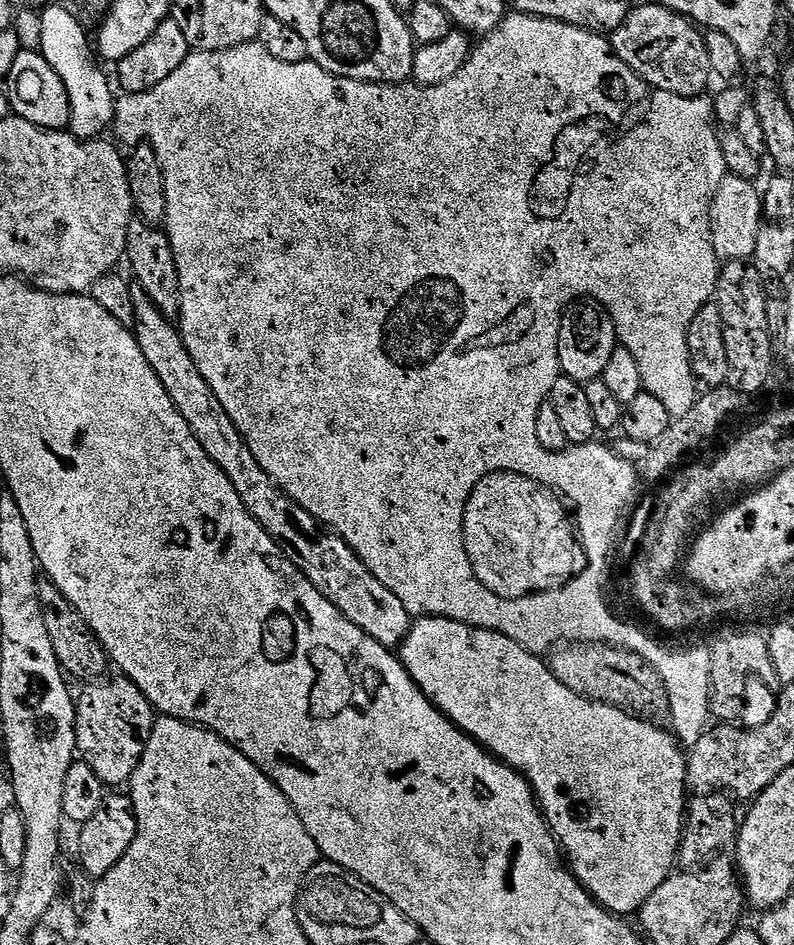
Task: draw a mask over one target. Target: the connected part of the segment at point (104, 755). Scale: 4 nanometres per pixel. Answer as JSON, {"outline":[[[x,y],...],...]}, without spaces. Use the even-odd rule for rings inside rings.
{"outline":[[[119,680],[119,683],[108,685],[107,689],[99,689],[95,686],[81,687],[78,693],[80,693],[80,697],[74,703],[77,753],[105,786],[111,786],[111,784],[127,785],[150,742],[150,734],[156,719],[150,717],[148,704],[145,704],[144,700],[141,699],[136,688],[122,680]]]}

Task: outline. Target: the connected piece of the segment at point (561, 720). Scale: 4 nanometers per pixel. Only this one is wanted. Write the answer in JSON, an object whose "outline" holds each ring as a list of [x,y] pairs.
{"outline":[[[421,616],[415,621],[413,627],[408,629],[408,635],[404,637],[399,649],[398,655],[404,662],[404,668],[412,675],[412,681],[427,694],[429,700],[444,713],[447,719],[451,720],[457,728],[460,728],[467,736],[472,737],[476,743],[482,745],[488,749],[497,760],[504,761],[509,768],[516,769],[521,776],[525,776],[528,780],[528,784],[531,786],[532,791],[535,792],[538,801],[538,807],[544,814],[544,819],[548,821],[548,826],[552,830],[552,835],[555,836],[557,844],[560,845],[563,855],[566,857],[567,863],[570,865],[571,871],[574,873],[577,880],[584,885],[584,889],[588,891],[588,895],[600,905],[601,908],[608,909],[609,912],[621,917],[628,918],[628,915],[639,913],[640,907],[646,902],[646,898],[650,898],[650,894],[654,894],[654,890],[658,890],[658,886],[662,886],[664,882],[668,880],[668,877],[673,875],[674,869],[678,864],[678,853],[680,851],[680,835],[684,833],[684,817],[686,815],[686,785],[688,782],[688,761],[682,748],[675,745],[669,737],[672,732],[667,736],[661,735],[659,730],[653,731],[653,728],[649,728],[644,721],[633,720],[630,714],[623,713],[620,708],[614,707],[612,704],[600,704],[596,700],[588,700],[585,696],[580,696],[574,690],[570,690],[560,681],[554,673],[549,670],[548,665],[544,661],[537,658],[534,652],[527,652],[521,644],[514,642],[510,638],[506,638],[502,634],[497,632],[491,632],[485,628],[471,628],[469,624],[463,624],[462,622],[454,622],[453,620],[447,620],[441,616]]]}

